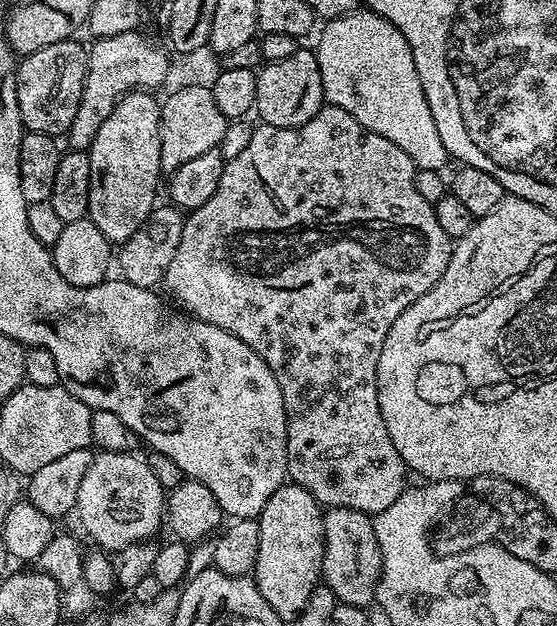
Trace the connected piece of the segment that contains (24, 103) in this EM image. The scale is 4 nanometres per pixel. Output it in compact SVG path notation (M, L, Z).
M76 38L64 39L63 41L55 41L55 45L47 45L43 49L39 49L35 53L24 56L17 64L17 100L19 101L19 113L21 114L21 126L25 131L38 131L44 135L54 137L64 136L71 129L71 121L75 121L75 112L79 110L79 101L83 97L83 85L85 84L85 74L87 73L87 61L89 53L86 44L77 43Z

